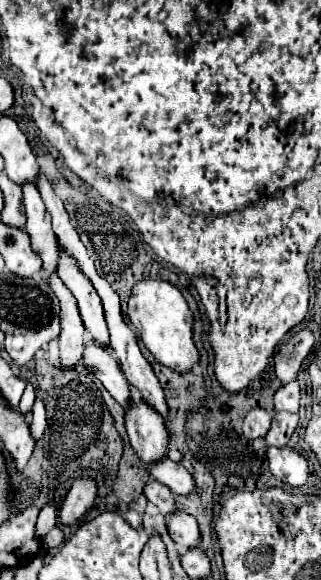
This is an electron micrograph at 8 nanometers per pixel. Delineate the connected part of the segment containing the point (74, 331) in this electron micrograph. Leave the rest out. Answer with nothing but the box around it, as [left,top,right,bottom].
[50,277,84,369]

